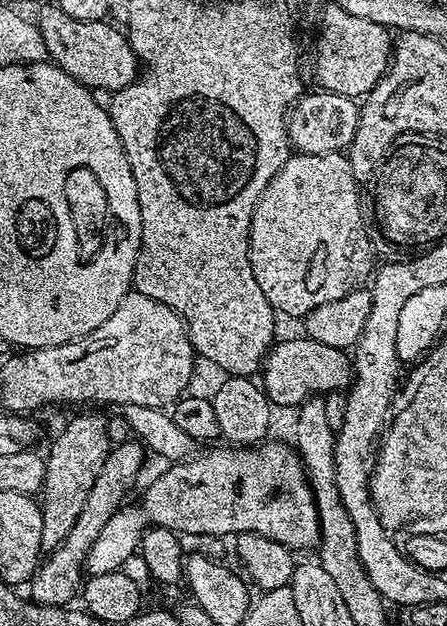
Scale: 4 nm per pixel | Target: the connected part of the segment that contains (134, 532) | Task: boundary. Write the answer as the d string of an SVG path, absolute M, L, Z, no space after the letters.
M271 438L258 446L211 446L188 456L186 460L164 467L167 469L144 490L136 508L120 507L113 518L105 522L105 530L97 534L97 542L93 542L93 550L89 550L87 555L86 575L120 571L125 558L136 555L143 533L150 527L167 528L184 537L207 535L231 538L240 532L252 532L265 538L273 538L273 542L279 542L281 546L292 550L314 549L319 543L317 506L311 493L311 485L307 482L303 461L299 459L298 451L290 443L287 444L278 444Z

